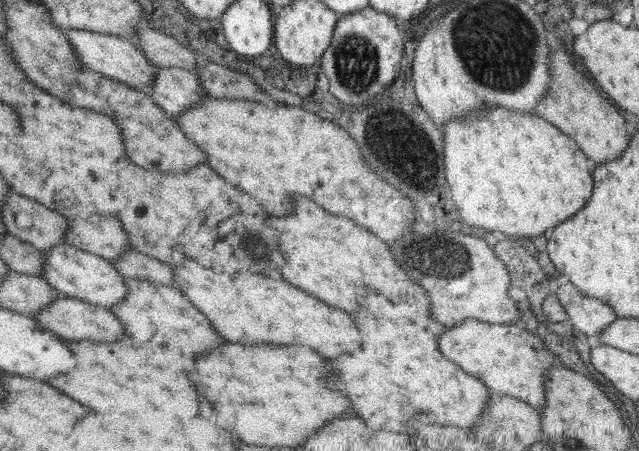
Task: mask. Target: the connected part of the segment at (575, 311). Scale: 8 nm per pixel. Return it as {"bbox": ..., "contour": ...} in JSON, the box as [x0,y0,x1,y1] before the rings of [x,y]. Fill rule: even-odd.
{"bbox":[551,283,619,341],"contour":[[[571,283],[551,293],[563,304],[576,331],[585,333],[591,341],[602,333],[602,329],[619,318],[607,302],[583,295]]]}

